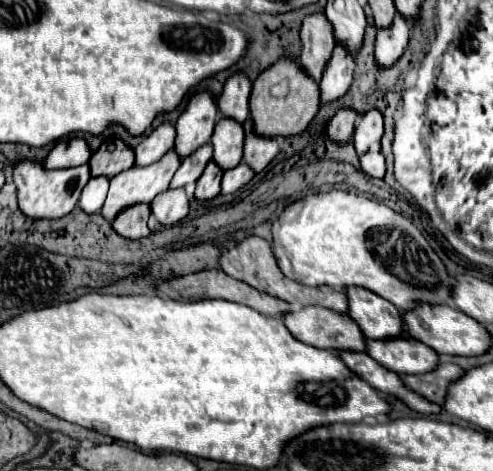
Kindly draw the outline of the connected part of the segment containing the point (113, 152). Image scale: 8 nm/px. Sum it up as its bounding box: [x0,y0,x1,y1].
[89,140,133,178]

